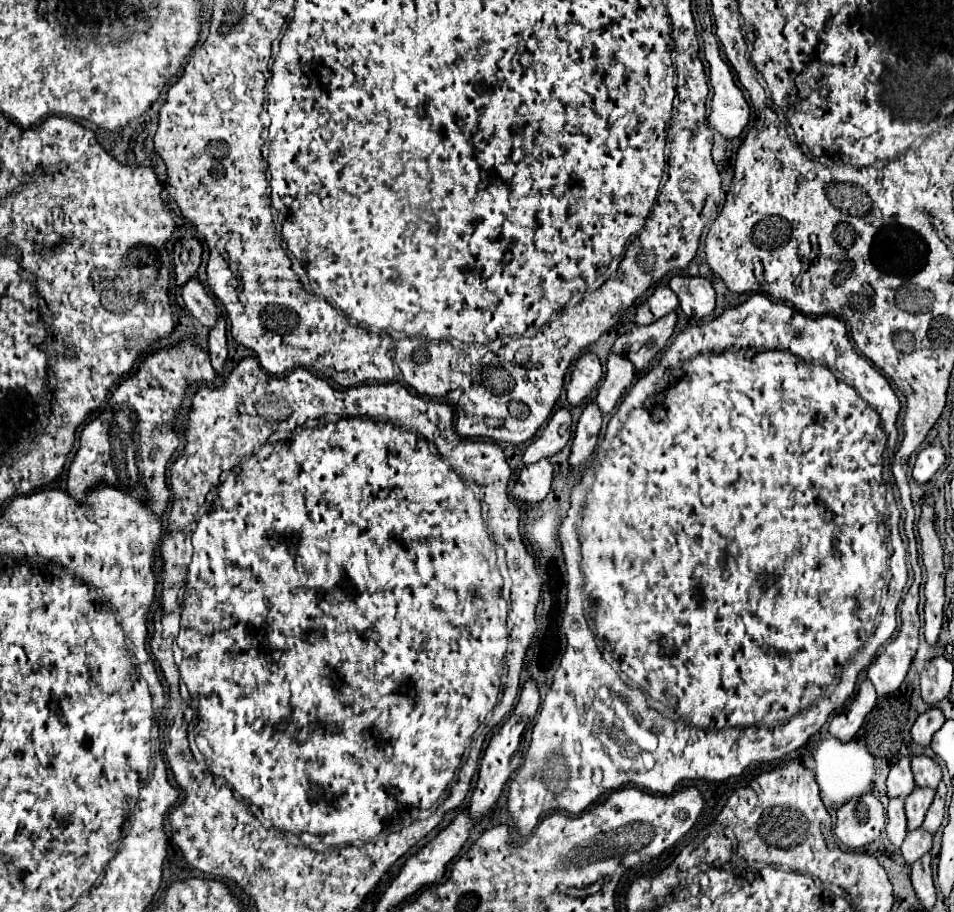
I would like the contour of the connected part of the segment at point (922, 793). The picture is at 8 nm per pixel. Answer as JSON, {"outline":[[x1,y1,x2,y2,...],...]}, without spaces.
{"outline":[[916,787,908,797,906,797,906,817,908,817,908,831,914,831,922,825,924,815,928,807,932,805,934,791,932,789,922,789]]}

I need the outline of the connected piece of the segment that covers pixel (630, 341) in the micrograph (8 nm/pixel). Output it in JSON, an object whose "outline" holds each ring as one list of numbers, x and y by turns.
{"outline":[[668,313,656,323,650,323,646,327,634,327,614,341,612,351,618,355,624,353,634,365,634,371,642,373,642,369,646,369,652,363,658,351,666,347,670,335,674,333,674,325,676,313]]}

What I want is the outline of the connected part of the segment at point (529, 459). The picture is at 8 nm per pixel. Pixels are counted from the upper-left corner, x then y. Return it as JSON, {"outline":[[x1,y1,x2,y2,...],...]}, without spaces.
{"outline":[[564,407,558,409,550,417,550,421,548,421,546,429,540,433,540,437,534,439,534,443,526,449,522,461,526,465,530,465,544,457,550,459,552,455,556,455,570,441,570,425,572,425,572,417,570,417,568,409,564,409]]}

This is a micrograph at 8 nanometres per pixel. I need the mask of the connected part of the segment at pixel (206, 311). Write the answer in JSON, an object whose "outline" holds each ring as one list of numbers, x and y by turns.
{"outline":[[190,279,184,287,182,287,182,297,184,303,188,307,188,311,204,325,204,327,214,327,214,323,220,317,220,311,214,303,214,299,208,295,208,291,204,289,204,285,198,279]]}

